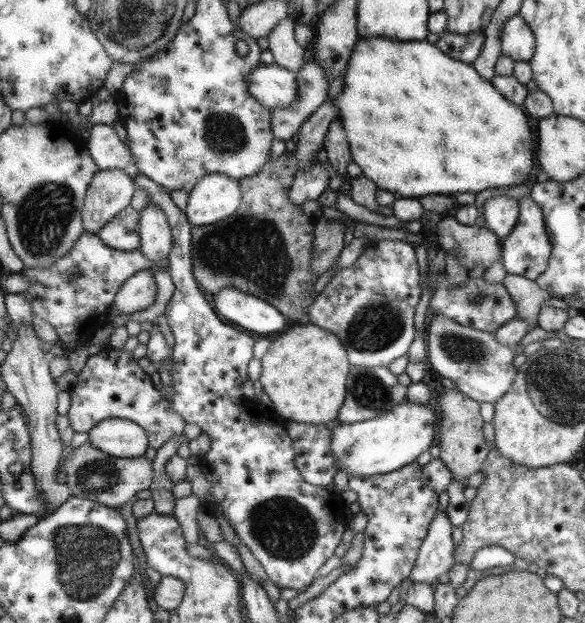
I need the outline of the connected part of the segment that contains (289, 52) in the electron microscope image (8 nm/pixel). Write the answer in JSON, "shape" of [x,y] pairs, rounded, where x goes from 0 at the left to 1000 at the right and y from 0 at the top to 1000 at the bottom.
{"shape":[[[492,27],[480,30],[456,56],[458,80],[467,88],[467,101],[479,108],[491,109],[492,114],[506,117],[520,104],[526,93],[526,79],[520,79],[516,74],[508,74],[503,63],[503,37]]]}

